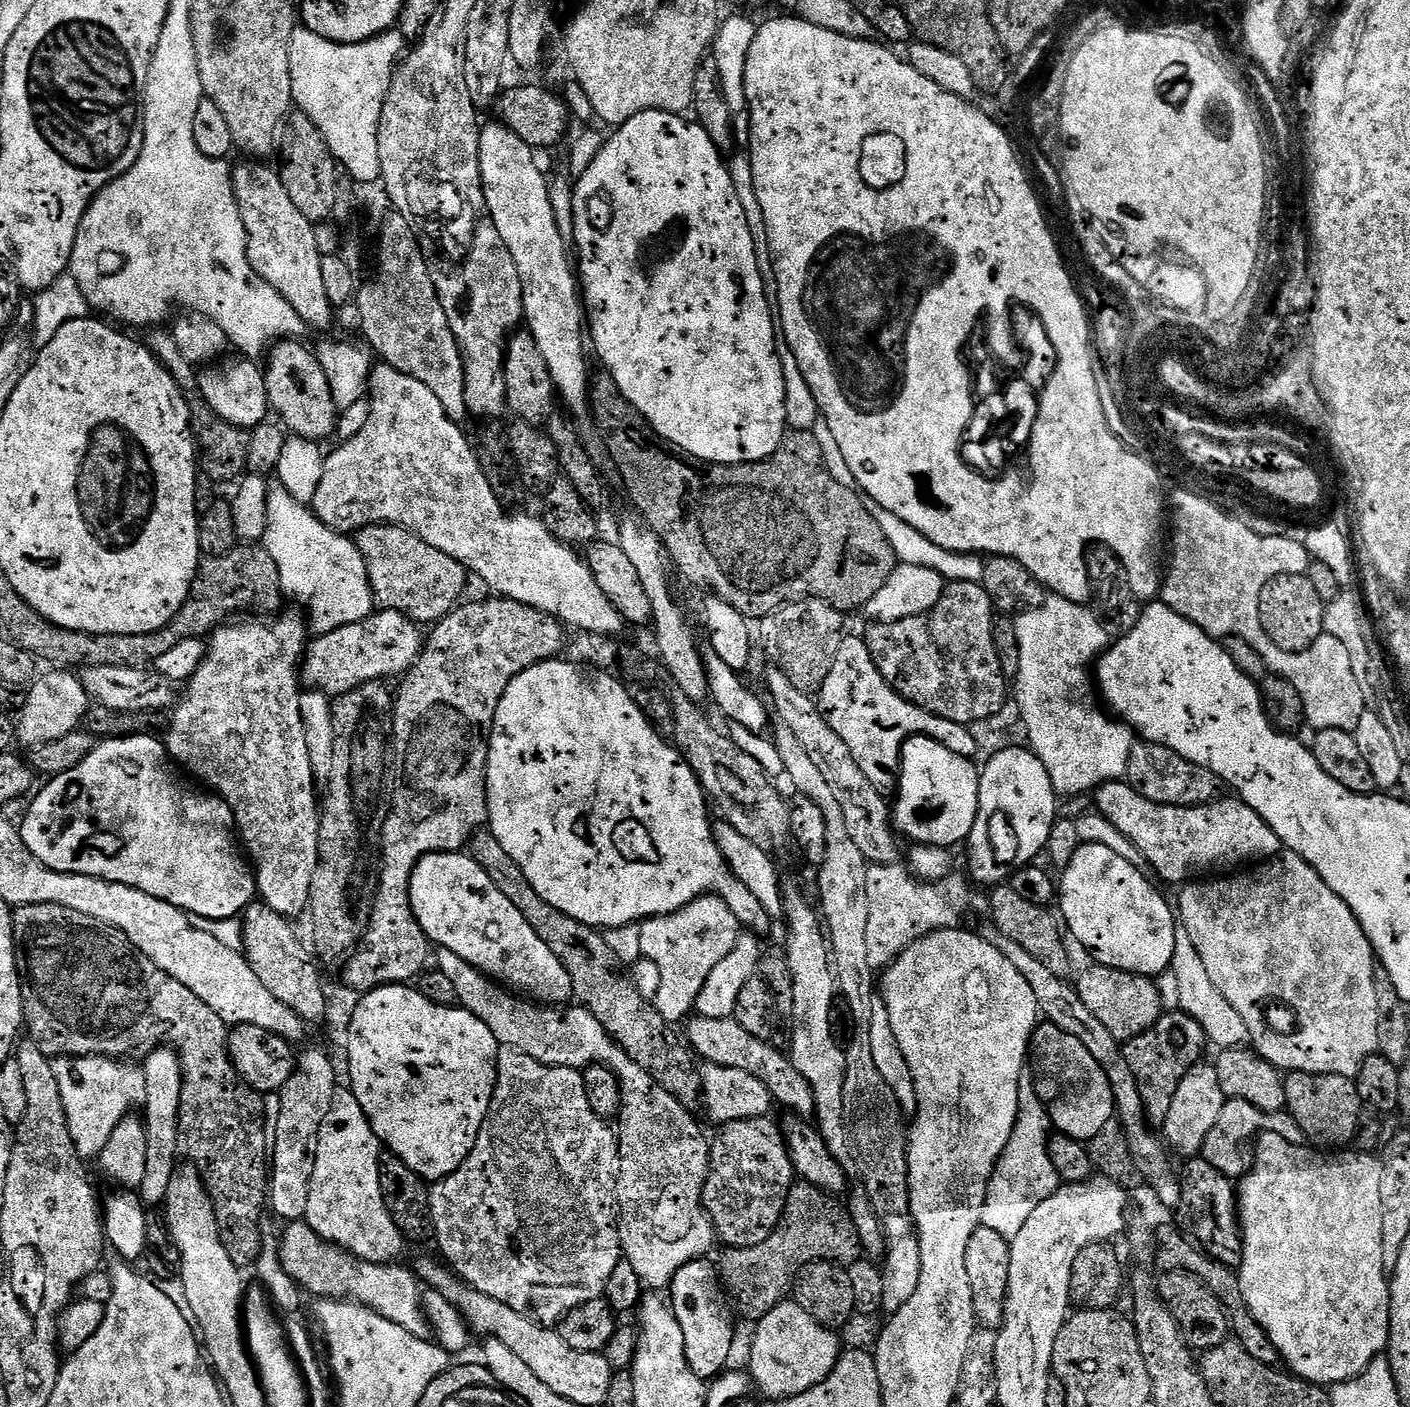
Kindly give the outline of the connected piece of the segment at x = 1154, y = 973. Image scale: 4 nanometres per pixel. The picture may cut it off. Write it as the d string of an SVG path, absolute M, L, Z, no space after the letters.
M1081 843L1081 848L1072 856L1072 861L1068 864L1068 869L1064 872L1064 880L1068 885L1064 888L1064 905L1062 911L1064 919L1068 922L1068 927L1072 929L1072 933L1084 944L1089 950L1094 950L1100 956L1104 956L1103 963L1113 968L1120 968L1123 972L1136 972L1140 976L1159 977L1159 972L1166 973L1173 967L1174 961L1177 959L1176 952L1176 916L1172 913L1172 908L1168 905L1168 900L1148 881L1148 876L1135 864L1132 860L1127 860L1120 852L1115 852L1112 844L1103 843Z

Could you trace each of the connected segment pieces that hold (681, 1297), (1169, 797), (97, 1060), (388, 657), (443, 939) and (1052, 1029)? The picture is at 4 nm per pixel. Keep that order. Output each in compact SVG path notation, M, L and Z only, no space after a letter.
M705 1258L688 1263L675 1273L668 1287L671 1308L685 1330L685 1357L689 1366L700 1377L716 1378L725 1371L734 1326L728 1322L721 1304L714 1302L718 1294L715 1289L718 1282L716 1270L709 1262Z
M1137 743L1128 763L1127 779L1144 795L1160 804L1211 804L1221 795L1222 781L1214 770L1188 760L1167 744Z
M81 1056L72 1060L72 1076L59 1077L60 1093L68 1115L68 1129L85 1157L95 1157L108 1143L114 1130L130 1116L136 1088L128 1077L127 1063L116 1058Z
M377 610L362 622L317 635L306 648L306 659L302 664L303 679L328 694L343 694L360 684L399 678L408 673L423 653L420 652L424 648L421 625L399 610L387 611Z
M452 851L452 852L434 852L428 855L425 855L420 858L416 864L416 868L412 872L412 887L411 887L411 900L412 908L416 913L417 919L420 921L421 926L424 928L425 934L428 936L428 939L437 944L441 944L441 949L447 950L449 952L454 952L456 955L460 956L463 960L469 961L476 968L479 968L481 972L487 974L489 977L495 978L497 976L500 981L505 985L513 984L516 988L521 988L524 992L529 992L531 999L536 1002L543 1002L548 1006L564 1006L569 1003L568 1000L574 993L574 985L572 982L572 975L566 970L566 966L560 960L558 954L550 948L550 946L536 933L534 926L526 918L526 914L522 912L506 896L503 888L499 888L496 884L494 878L490 878L490 874L485 870L485 868L480 864L480 861L476 859L475 855L468 854L464 856L463 851Z
M1041 1023L1038 1028L1040 1064L1060 1093L1050 1102L1050 1116L1061 1133L1076 1141L1087 1142L1101 1135L1117 1115L1115 1096L1102 1066L1087 1049L1083 1039L1063 1032L1056 1024Z

